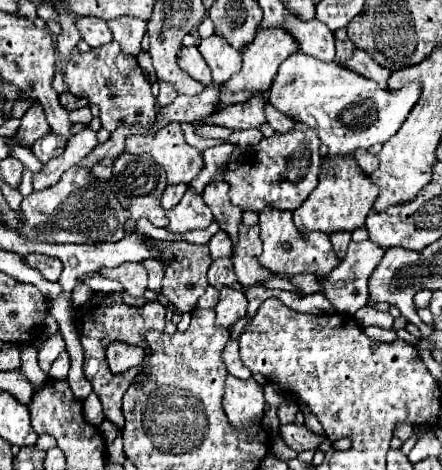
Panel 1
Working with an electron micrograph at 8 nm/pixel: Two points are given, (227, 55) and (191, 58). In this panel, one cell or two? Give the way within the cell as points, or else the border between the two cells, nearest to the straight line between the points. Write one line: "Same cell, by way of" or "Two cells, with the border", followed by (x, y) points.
Two cells, with the border (198, 45), (199, 52), (201, 52), (203, 60), (205, 60), (207, 66), (210, 68), (212, 74), (212, 83)

